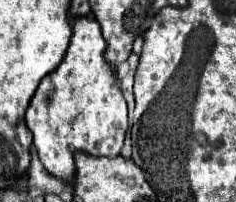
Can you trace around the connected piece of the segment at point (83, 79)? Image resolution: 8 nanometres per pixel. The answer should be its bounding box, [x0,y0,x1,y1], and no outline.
[26,18,128,182]

